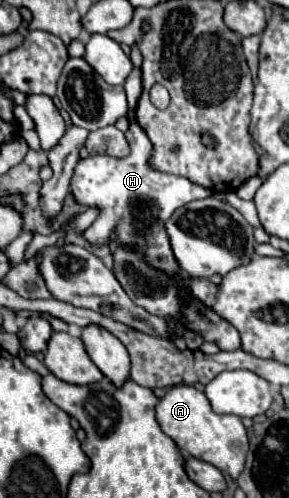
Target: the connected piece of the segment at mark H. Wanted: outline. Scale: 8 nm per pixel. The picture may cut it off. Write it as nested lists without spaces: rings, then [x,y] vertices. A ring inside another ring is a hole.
[[[132,121],[130,155],[122,159],[108,157],[108,155],[94,155],[88,159],[80,159],[70,187],[72,187],[74,197],[80,203],[100,209],[98,219],[84,231],[84,237],[92,245],[108,243],[110,231],[114,225],[114,231],[118,233],[118,241],[130,247],[136,247],[138,251],[144,251],[152,267],[168,271],[168,275],[184,277],[180,267],[176,267],[176,259],[172,255],[172,249],[170,249],[170,243],[164,231],[164,223],[170,219],[170,215],[178,207],[194,199],[204,199],[212,195],[212,191],[184,177],[176,177],[176,175],[150,169],[148,167],[150,153],[152,153],[152,143],[148,143],[148,137],[140,129],[140,125]],[[116,219],[120,219],[120,227],[116,227]]]

